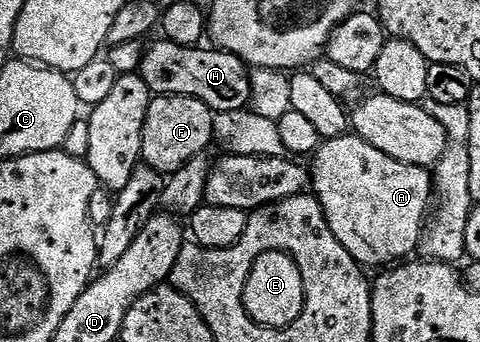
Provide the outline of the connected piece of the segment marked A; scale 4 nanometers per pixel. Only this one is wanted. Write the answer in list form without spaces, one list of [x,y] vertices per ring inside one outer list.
[[[349,133],[337,139],[323,140],[316,154],[311,156],[310,191],[322,205],[330,233],[338,237],[346,253],[365,269],[384,269],[407,260],[411,256],[408,254],[421,246],[430,215],[428,202],[434,199],[434,175],[429,168],[394,161],[394,157],[386,157],[382,149],[374,149],[374,145],[362,141],[359,135]]]

